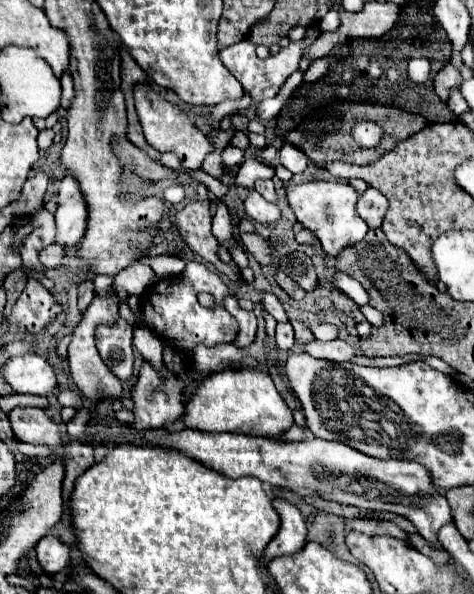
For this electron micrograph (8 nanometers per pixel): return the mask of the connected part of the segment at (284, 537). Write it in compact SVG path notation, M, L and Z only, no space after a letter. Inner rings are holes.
M274 498L272 506L280 516L280 530L268 542L266 562L276 558L276 556L296 554L306 544L306 524L304 524L300 510L284 498Z

